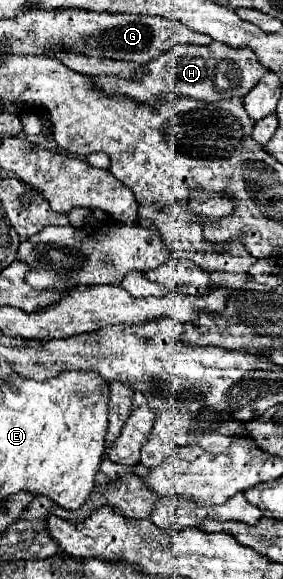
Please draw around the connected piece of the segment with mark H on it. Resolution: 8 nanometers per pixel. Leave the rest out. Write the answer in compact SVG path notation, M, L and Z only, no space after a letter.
M211 42L209 46L183 44L171 48L157 60L151 60L145 66L141 78L137 80L117 80L117 76L99 76L93 80L105 92L125 94L135 102L153 104L159 96L167 92L179 96L193 96L199 100L227 100L233 96L243 98L265 72L267 68L259 64L257 56L249 48L229 48L221 42Z

